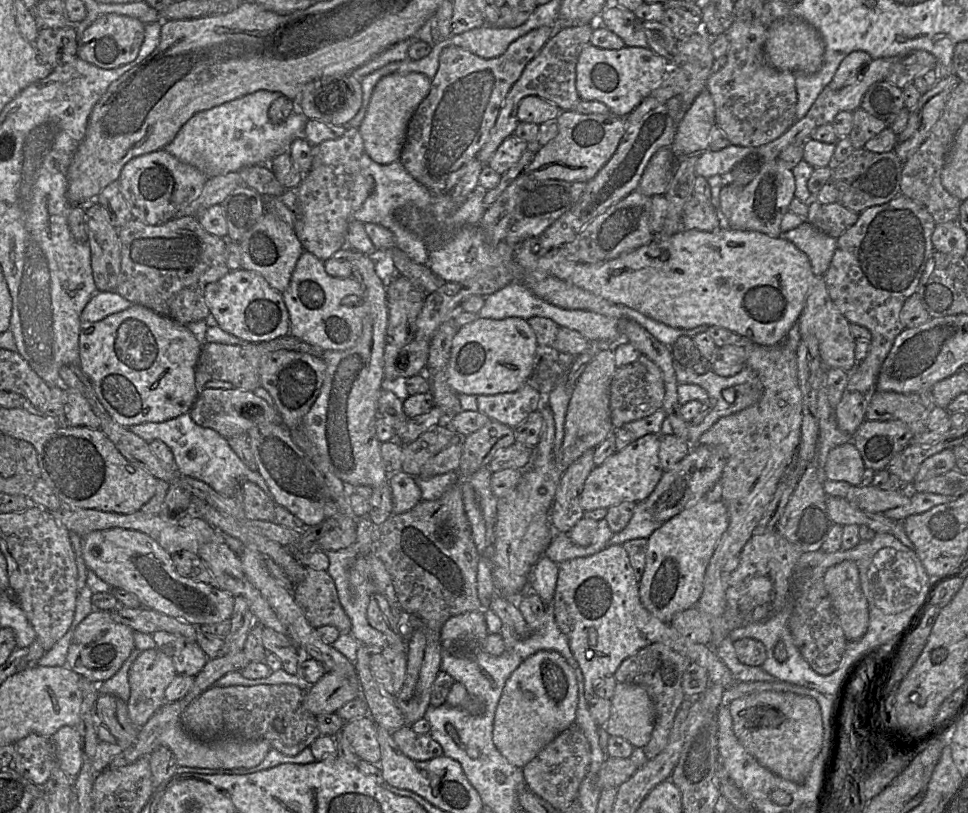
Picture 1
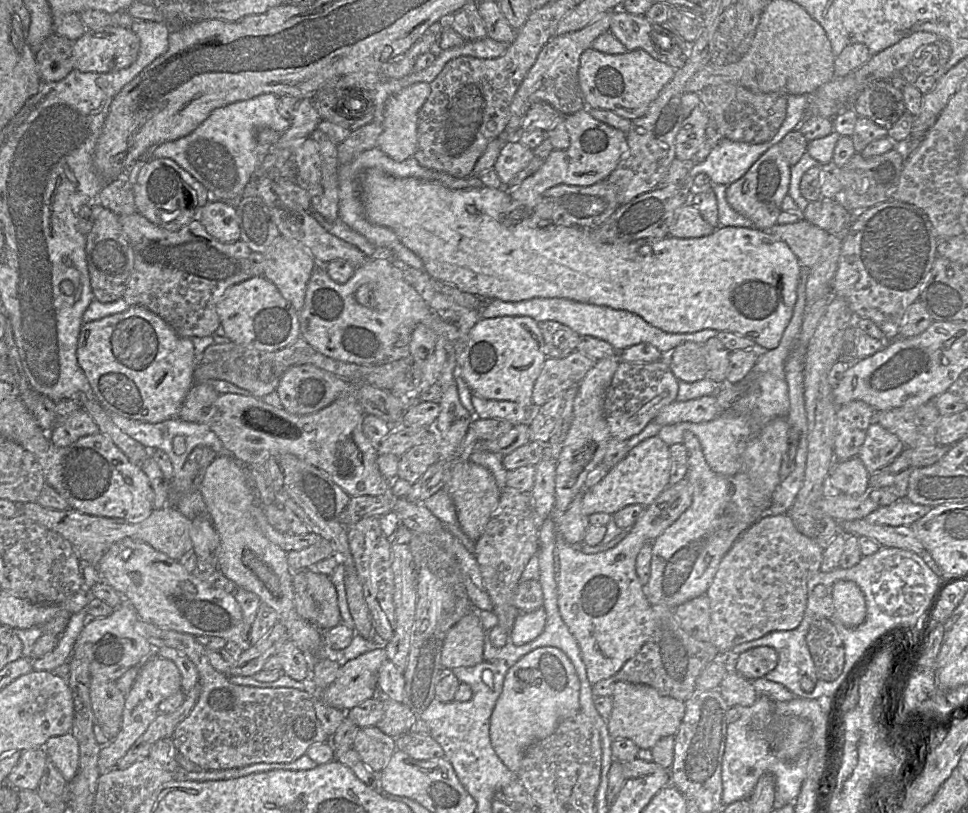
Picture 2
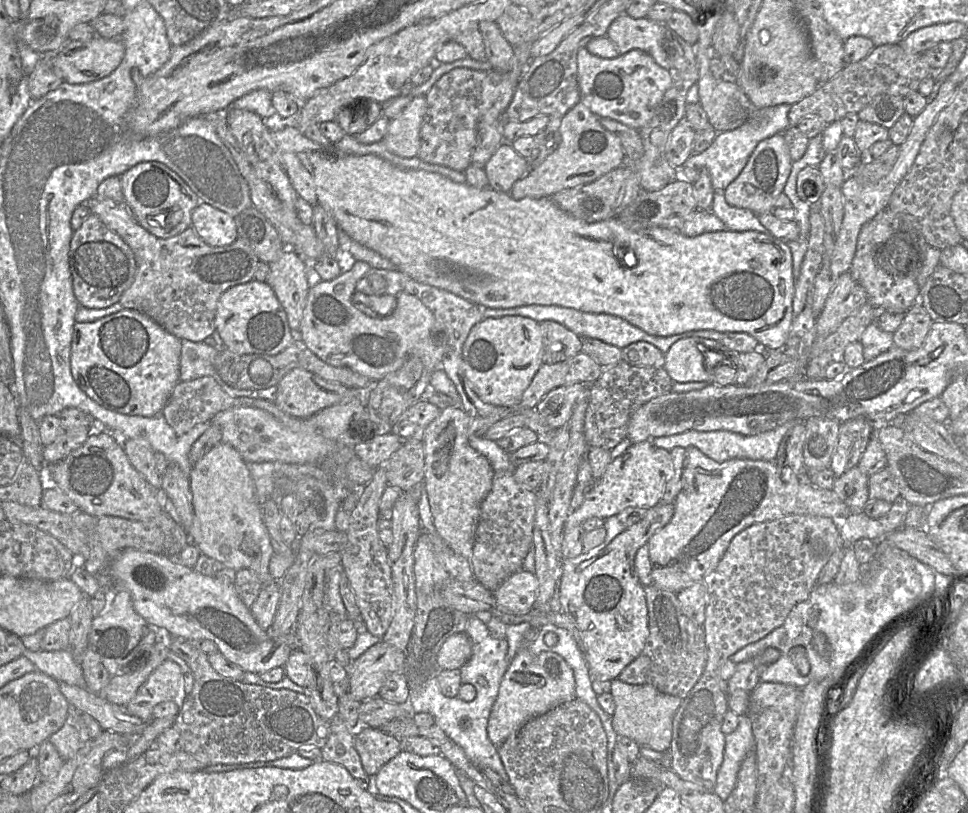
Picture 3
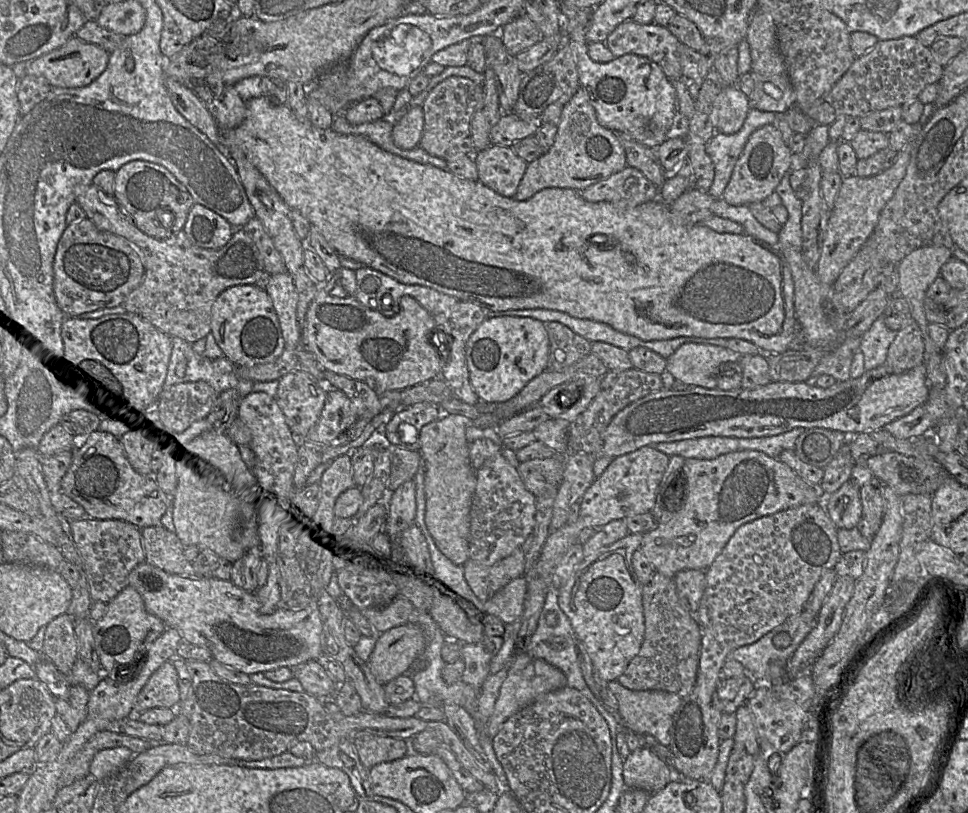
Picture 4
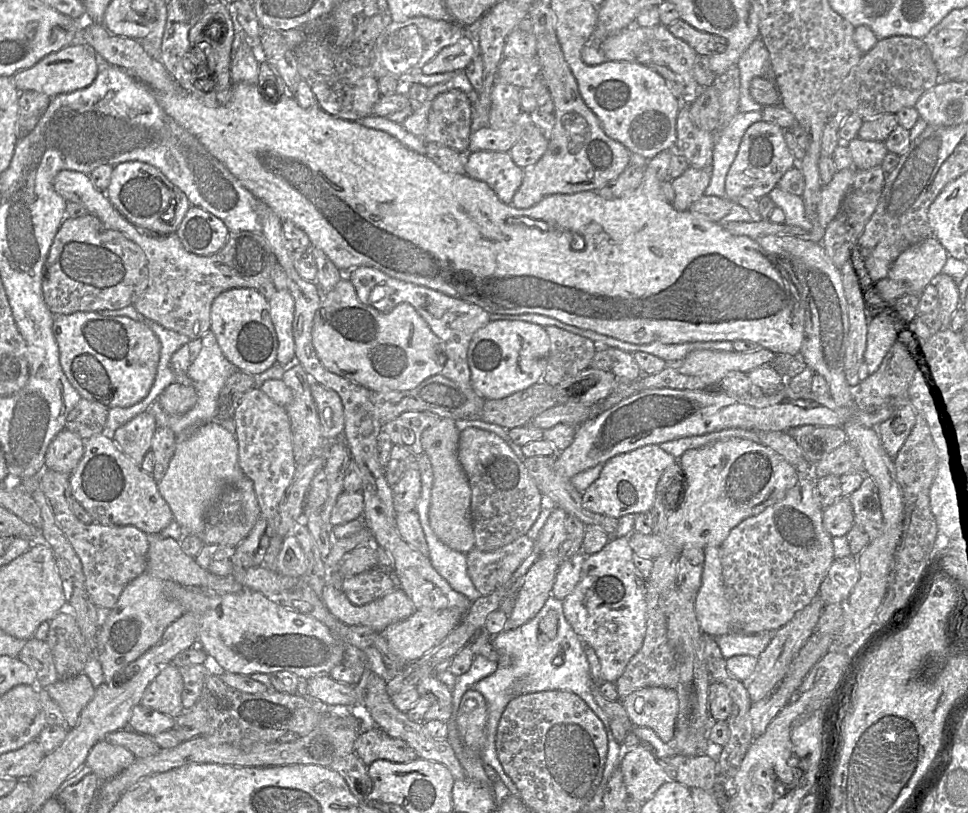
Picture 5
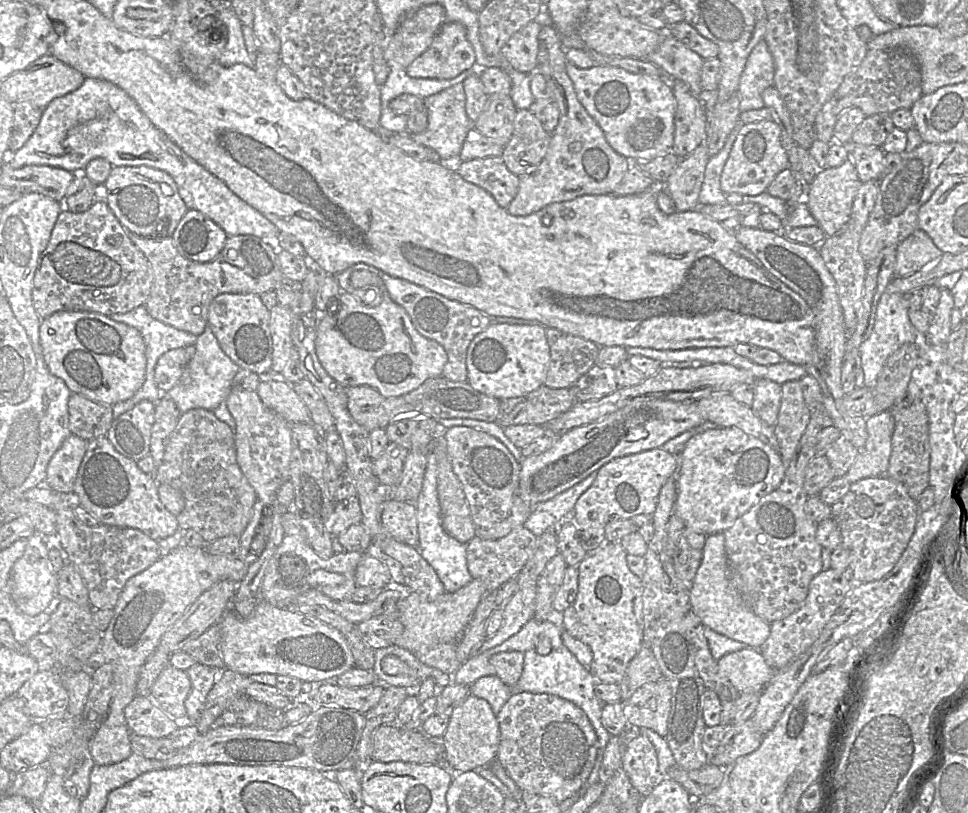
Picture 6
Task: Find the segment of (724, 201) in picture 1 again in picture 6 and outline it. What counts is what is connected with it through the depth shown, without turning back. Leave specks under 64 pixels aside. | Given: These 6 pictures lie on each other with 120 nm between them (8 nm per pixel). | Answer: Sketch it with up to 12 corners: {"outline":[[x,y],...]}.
{"outline":[[773,120],[743,125],[720,177],[759,195],[789,168]]}

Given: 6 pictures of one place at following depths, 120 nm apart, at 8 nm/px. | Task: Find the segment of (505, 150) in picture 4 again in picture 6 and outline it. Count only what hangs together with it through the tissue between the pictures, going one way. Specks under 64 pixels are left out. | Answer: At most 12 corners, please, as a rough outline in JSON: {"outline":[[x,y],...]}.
{"outline":[[501,156],[457,162],[465,181],[487,191],[502,208],[520,178]]}

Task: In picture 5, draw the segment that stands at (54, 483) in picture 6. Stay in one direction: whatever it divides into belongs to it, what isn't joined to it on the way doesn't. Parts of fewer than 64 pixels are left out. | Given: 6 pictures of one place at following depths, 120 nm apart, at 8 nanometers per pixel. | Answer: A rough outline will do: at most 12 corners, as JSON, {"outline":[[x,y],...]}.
{"outline":[[65,428],[49,444],[45,468],[72,474],[85,441]]}

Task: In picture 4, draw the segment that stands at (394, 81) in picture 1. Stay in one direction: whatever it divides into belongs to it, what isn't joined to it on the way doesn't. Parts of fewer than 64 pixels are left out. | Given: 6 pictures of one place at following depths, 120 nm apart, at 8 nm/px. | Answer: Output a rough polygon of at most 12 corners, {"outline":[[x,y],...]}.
{"outline":[[423,106],[408,107],[394,122],[395,144],[418,147]]}

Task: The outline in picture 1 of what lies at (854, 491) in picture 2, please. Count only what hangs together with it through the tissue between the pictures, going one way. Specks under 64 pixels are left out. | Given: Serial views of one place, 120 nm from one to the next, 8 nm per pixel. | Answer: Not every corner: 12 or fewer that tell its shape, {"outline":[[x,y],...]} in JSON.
{"outline":[[852,441],[831,449],[827,480],[863,483],[865,466]]}

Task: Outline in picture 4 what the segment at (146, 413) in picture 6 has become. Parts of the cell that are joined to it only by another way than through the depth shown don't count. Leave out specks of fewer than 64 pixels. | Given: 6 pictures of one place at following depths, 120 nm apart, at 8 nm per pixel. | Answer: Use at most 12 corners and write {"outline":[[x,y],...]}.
{"outline":[[134,426],[120,441],[133,468],[153,476],[153,429]]}

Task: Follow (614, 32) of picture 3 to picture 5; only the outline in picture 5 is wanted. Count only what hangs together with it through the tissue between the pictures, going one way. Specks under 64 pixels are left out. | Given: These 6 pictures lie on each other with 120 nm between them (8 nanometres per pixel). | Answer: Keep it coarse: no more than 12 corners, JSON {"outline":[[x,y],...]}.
{"outline":[[632,25],[596,45],[607,60],[664,66],[687,89],[697,53],[664,25]]}

